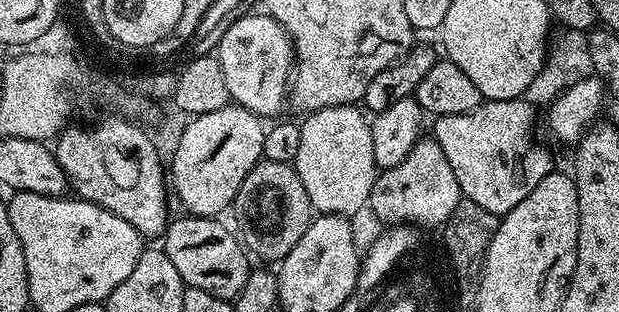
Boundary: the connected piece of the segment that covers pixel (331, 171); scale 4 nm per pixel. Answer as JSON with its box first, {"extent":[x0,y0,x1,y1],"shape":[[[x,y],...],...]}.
{"extent":[296,103,379,217],"shape":[[[348,103],[310,111],[300,120],[296,168],[314,212],[353,217],[369,201],[379,168],[371,149],[370,120],[360,106]]]}

